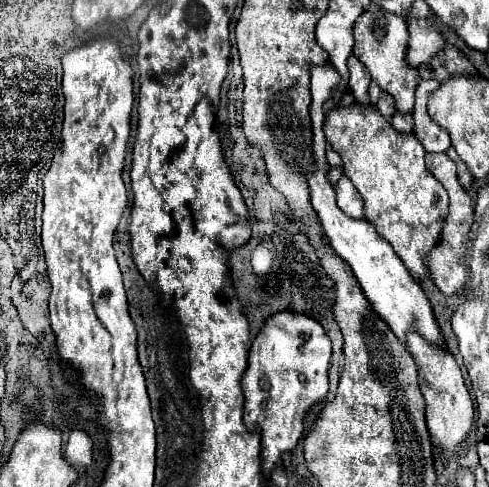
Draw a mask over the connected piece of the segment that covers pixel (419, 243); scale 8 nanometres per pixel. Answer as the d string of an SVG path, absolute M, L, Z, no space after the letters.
M359 103L331 109L325 117L323 131L327 143L343 159L343 173L365 201L365 219L393 245L415 279L427 275L423 257L437 245L447 217L449 197L445 187L427 171L421 141L413 133L399 131L397 135L391 121L377 107L361 107Z

